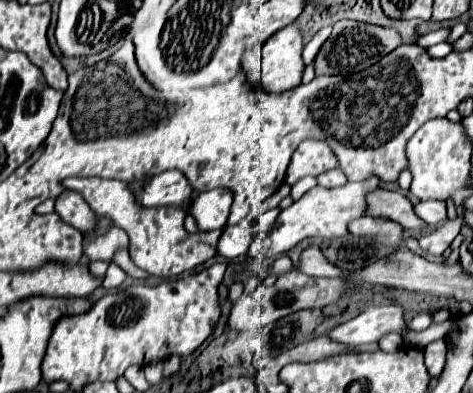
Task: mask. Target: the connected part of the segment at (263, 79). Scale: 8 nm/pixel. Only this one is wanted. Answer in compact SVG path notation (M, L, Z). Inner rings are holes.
M296 23L286 25L278 33L274 33L260 49L260 69L258 71L246 71L246 55L242 61L244 73L248 77L248 83L254 87L262 87L264 91L270 93L282 93L292 87L298 87L302 83L302 71L304 71L304 61L302 61L302 31Z

